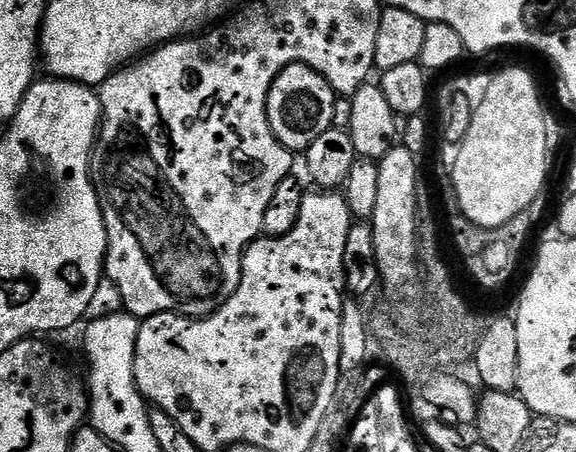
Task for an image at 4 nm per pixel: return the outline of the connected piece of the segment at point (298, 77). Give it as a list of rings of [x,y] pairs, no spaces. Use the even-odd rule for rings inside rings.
[[[300,62],[285,67],[273,80],[267,97],[267,119],[279,143],[292,152],[307,151],[317,136],[335,126],[336,97],[334,85],[326,82],[313,68]]]

